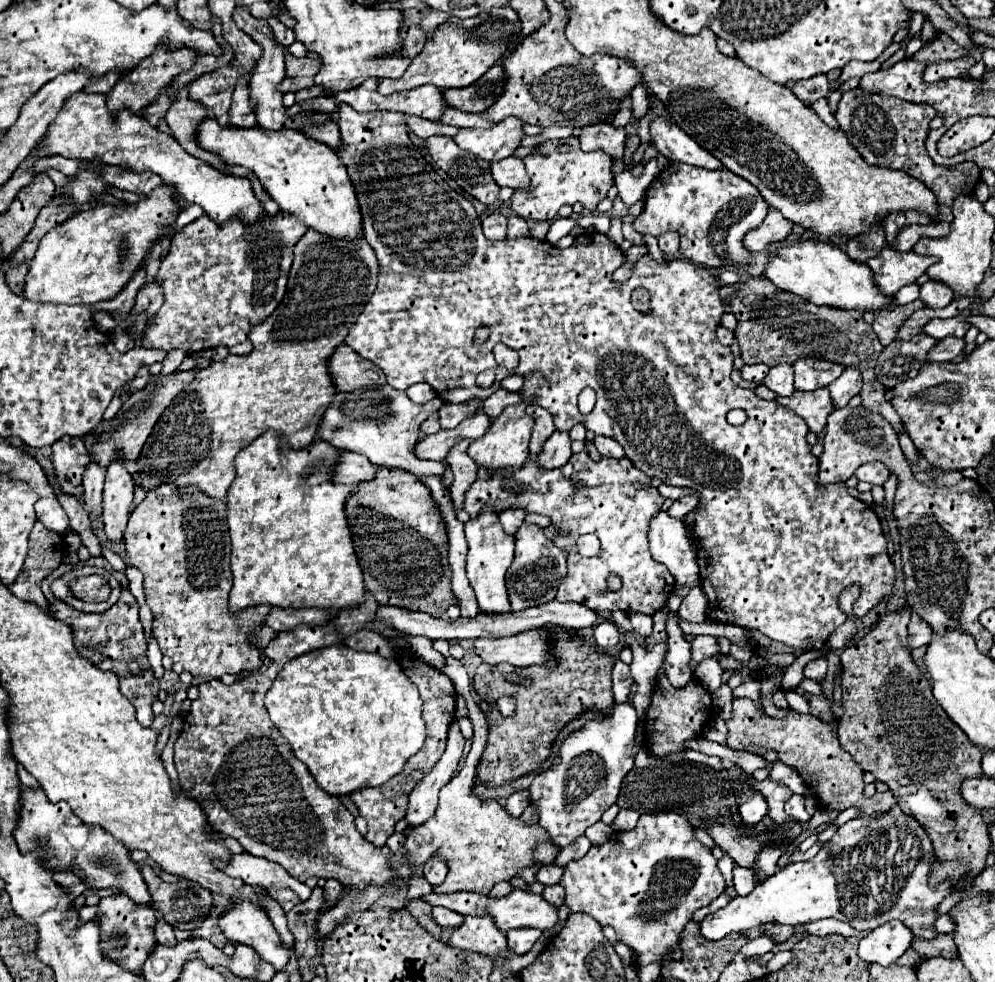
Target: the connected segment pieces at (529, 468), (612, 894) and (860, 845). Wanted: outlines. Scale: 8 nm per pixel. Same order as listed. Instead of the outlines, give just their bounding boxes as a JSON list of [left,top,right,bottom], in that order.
[[463,452,675,616],[559,812,725,966],[699,806,953,940]]

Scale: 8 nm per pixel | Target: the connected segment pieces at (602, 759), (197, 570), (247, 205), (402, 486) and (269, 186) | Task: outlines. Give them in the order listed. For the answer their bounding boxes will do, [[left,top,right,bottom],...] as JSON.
[[529,704,637,848],[125,484,269,678],[39,92,263,222],[345,468,457,618],[197,118,363,240]]

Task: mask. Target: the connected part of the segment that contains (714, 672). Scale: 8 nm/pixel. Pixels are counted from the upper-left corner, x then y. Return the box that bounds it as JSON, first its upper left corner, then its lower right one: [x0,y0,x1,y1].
[695,658,723,692]

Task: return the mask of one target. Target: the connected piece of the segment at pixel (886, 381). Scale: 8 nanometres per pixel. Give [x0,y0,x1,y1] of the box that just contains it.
[875,334,939,388]

